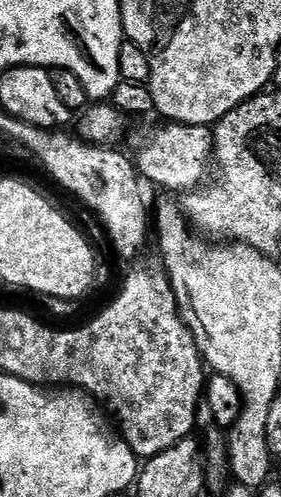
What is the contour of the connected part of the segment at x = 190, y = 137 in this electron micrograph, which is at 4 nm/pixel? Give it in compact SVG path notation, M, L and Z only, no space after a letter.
M173 122L159 123L159 128L138 148L136 163L138 175L147 185L155 184L158 188L167 188L170 192L185 194L193 192L195 188L203 187L207 179L206 171L211 171L214 159L214 134L209 124L176 124Z

